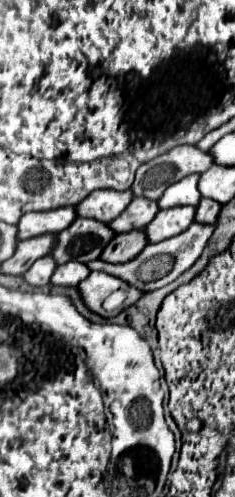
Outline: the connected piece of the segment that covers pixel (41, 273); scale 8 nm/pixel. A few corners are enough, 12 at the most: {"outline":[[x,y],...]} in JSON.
{"outline":[[43,256],[23,274],[33,286],[51,282],[55,260]]}

